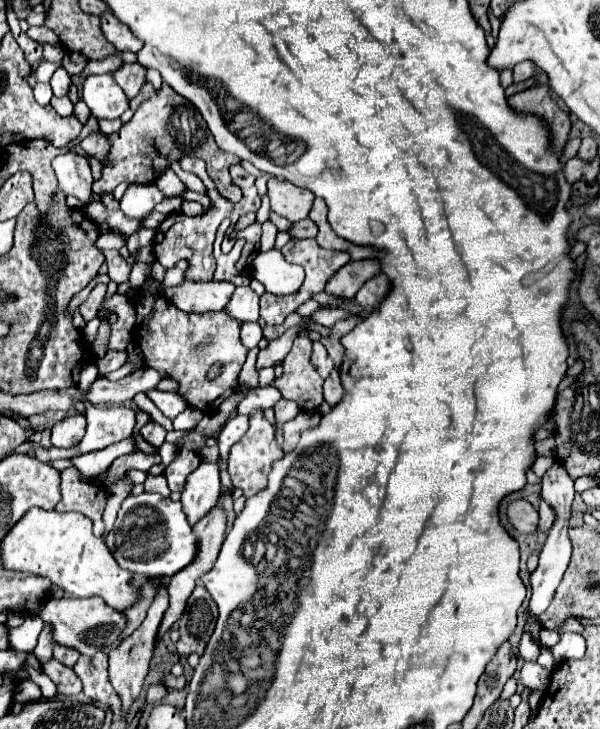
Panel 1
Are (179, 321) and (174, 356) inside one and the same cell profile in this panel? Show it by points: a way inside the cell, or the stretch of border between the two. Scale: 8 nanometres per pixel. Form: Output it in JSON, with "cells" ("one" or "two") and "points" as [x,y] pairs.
{"cells":"one","points":[[173,339]]}

